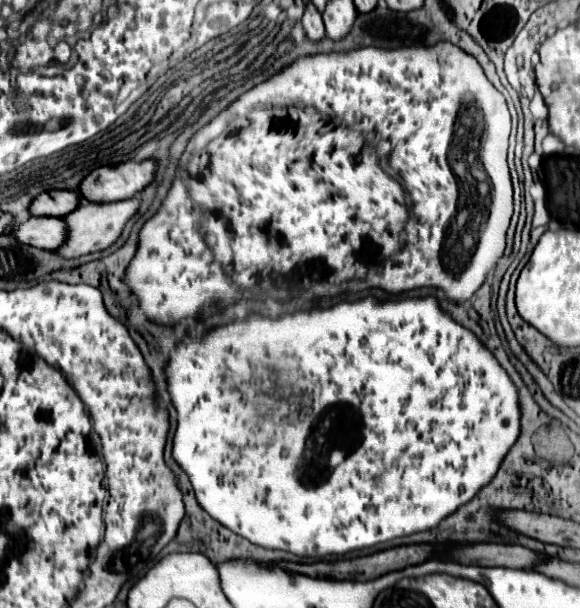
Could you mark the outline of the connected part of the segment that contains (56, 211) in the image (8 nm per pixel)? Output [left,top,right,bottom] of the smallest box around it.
[28,190,80,216]

